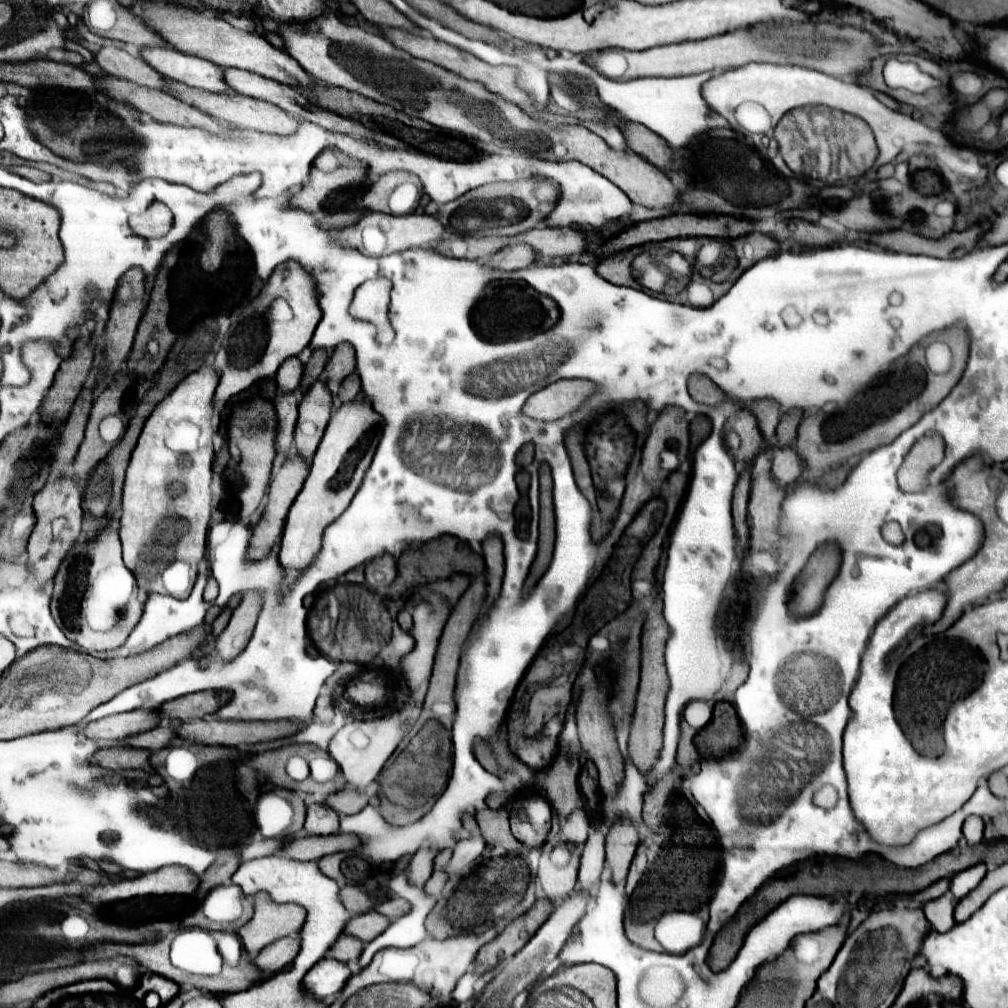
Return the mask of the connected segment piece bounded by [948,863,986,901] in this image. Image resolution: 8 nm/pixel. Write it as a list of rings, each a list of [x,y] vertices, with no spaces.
[[[978,863],[974,867],[968,867],[968,869],[956,873],[950,879],[948,893],[954,897],[954,901],[960,901],[960,899],[964,899],[982,881],[984,875],[986,875],[986,865],[984,863]]]

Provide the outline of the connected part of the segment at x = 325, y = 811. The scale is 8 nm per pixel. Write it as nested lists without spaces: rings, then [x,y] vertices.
[[[312,805],[312,811],[308,809],[306,825],[308,835],[332,835],[338,833],[338,815],[326,805]]]

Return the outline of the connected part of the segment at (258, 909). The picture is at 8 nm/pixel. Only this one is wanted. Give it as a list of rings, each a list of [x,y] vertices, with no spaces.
[[[258,893],[254,897],[254,917],[236,931],[242,945],[250,957],[260,949],[274,943],[276,939],[294,935],[306,921],[306,911],[300,905],[278,905],[268,893]]]

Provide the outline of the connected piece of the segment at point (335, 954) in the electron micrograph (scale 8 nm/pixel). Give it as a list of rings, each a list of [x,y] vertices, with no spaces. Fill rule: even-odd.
[[[340,935],[336,939],[336,943],[332,945],[332,949],[328,951],[328,957],[342,961],[342,963],[350,963],[354,967],[362,953],[362,947],[364,947],[364,943],[360,939],[354,939],[350,935]]]

